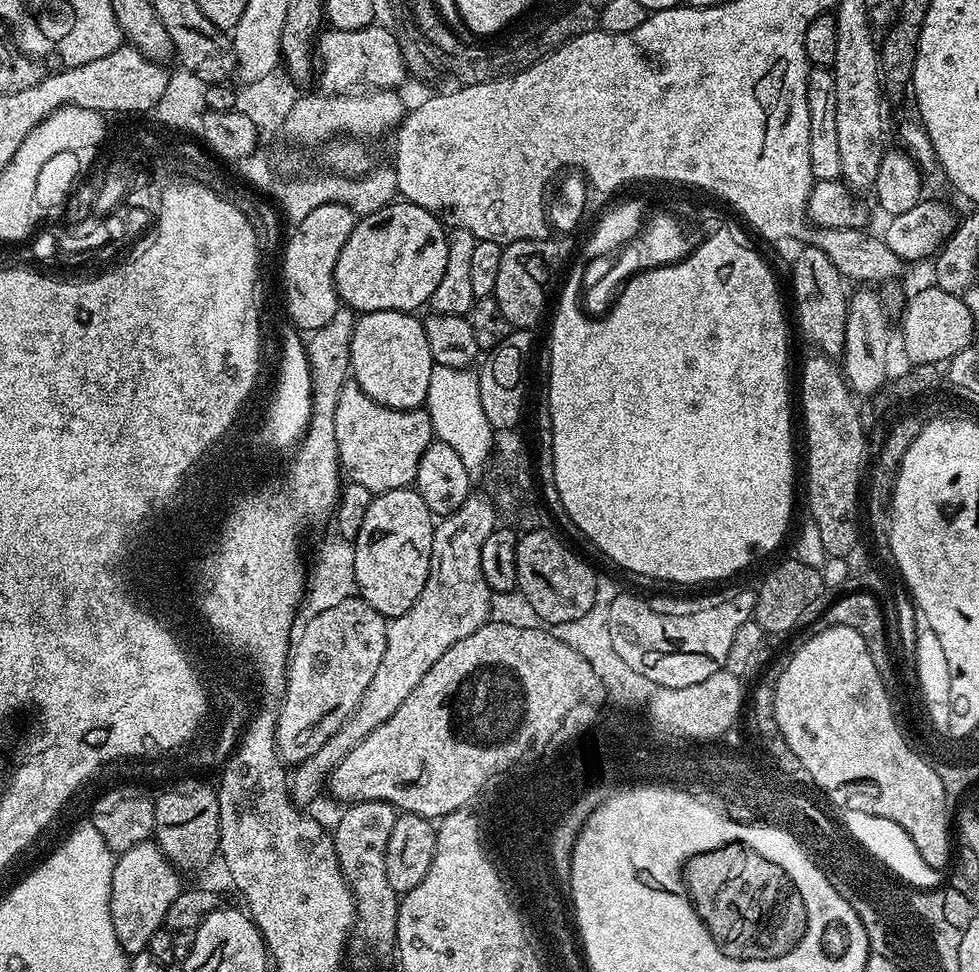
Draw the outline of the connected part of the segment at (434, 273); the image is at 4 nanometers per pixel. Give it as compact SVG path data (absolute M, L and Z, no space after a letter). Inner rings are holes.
M403 198L389 202L368 216L360 216L350 238L338 254L338 262L332 271L336 283L336 295L347 307L357 313L410 312L415 313L429 303L442 274L446 274L448 232L436 216L430 215L422 206L411 204Z

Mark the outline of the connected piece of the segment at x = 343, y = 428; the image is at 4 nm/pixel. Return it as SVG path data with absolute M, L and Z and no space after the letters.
M349 378L338 390L338 406L334 410L334 438L338 442L338 454L343 475L349 481L366 486L373 494L389 492L395 488L407 488L415 481L418 466L426 446L434 439L431 418L423 407L411 408L403 412L397 408L387 408L374 402L359 388L355 380Z

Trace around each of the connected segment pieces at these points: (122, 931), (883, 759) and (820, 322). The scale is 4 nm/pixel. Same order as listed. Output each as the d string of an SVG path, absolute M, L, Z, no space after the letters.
M151 839L138 842L138 846L130 846L130 850L119 853L116 856L116 865L112 875L110 886L110 918L114 922L114 934L125 952L143 952L150 942L150 934L154 934L162 927L166 912L174 898L178 898L182 889L180 883L181 873L177 871L173 863L164 856L163 850Z
M824 626L821 629L789 658L788 665L785 663L781 667L776 680L774 718L785 747L790 746L800 752L801 759L808 763L810 775L816 776L820 784L848 782L855 785L857 780L869 780L880 795L874 805L876 815L890 818L890 822L898 822L898 826L910 834L910 842L918 846L918 854L926 858L929 866L947 869L954 856L954 847L948 837L950 807L941 779L923 758L908 749L904 735L898 728L897 713L892 713L892 696L879 677L878 666L874 666L866 638L862 638L862 634L850 626Z
M805 245L792 270L792 290L796 304L799 328L818 348L821 355L833 358L843 353L845 346L846 314L848 313L848 290L846 282L834 262L821 248Z

